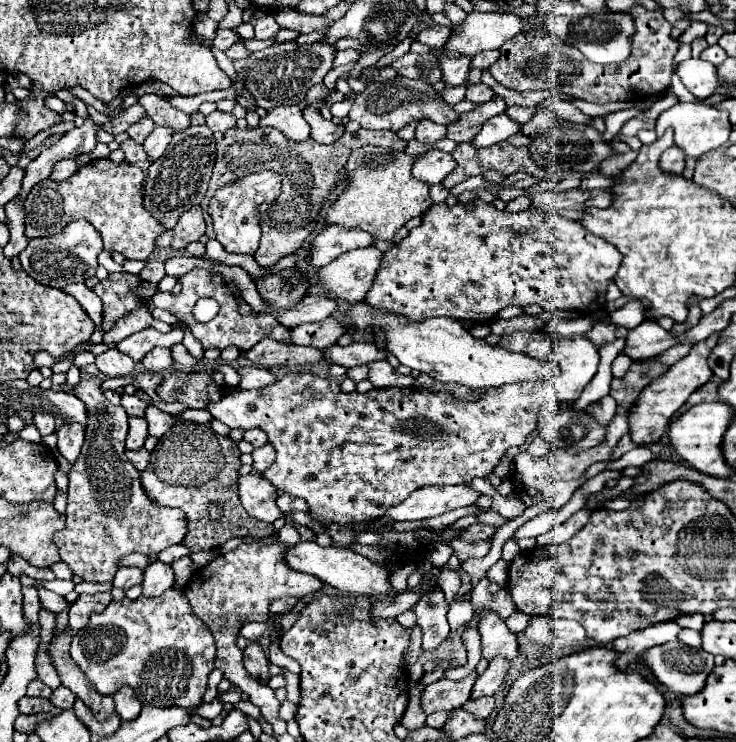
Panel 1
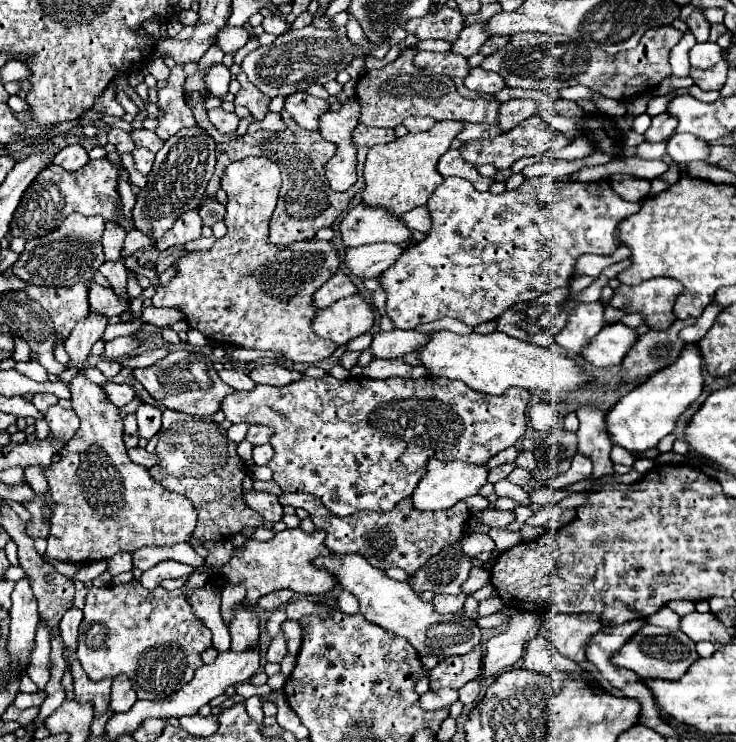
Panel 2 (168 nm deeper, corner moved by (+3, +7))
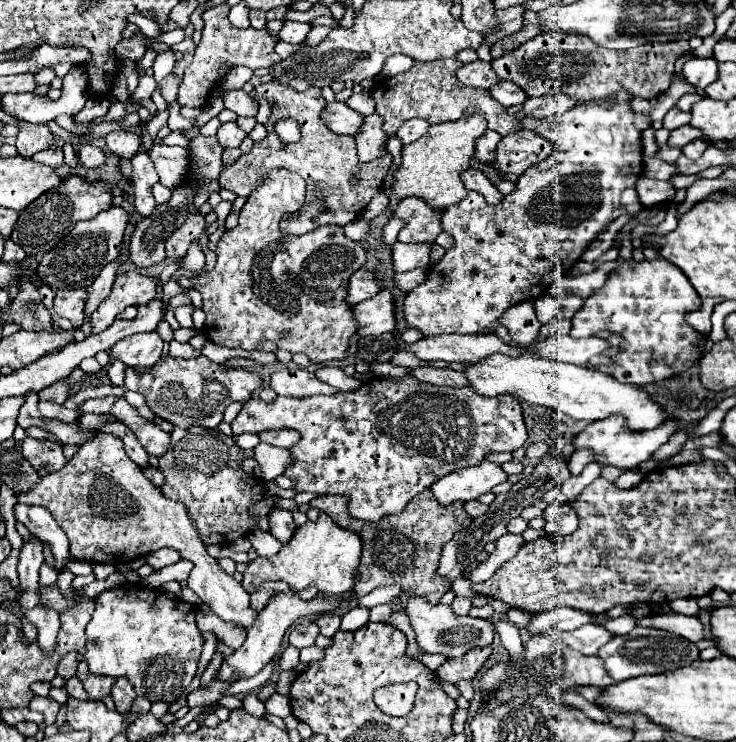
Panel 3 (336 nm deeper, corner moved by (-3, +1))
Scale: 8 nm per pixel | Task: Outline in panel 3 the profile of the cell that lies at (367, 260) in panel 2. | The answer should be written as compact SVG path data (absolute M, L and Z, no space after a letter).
M396 241L392 247L394 269L396 271L412 271L416 267L428 267L428 255L434 243L400 243Z

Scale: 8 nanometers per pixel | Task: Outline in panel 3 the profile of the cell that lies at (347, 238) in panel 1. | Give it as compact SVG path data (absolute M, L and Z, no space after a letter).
M402 199L392 217L400 217L406 223L398 235L402 243L432 243L444 231L440 223L442 211L426 207L422 199Z

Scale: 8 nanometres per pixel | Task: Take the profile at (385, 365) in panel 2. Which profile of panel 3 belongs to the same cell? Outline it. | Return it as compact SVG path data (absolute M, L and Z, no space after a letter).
M420 365L420 367L412 369L412 375L418 381L430 383L430 385L450 385L450 387L470 385L468 379L466 379L466 375L462 371L454 371L454 369L436 369L436 367Z

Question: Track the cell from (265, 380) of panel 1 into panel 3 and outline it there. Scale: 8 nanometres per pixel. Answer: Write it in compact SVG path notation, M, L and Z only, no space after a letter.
M282 369L276 371L270 379L270 387L278 395L290 395L290 397L312 397L312 395L334 395L338 393L336 387L330 387L328 383L322 383L314 377L314 373L304 369Z

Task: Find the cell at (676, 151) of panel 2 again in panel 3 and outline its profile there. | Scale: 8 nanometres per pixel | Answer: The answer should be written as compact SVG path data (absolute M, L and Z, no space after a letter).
M694 139L692 143L688 143L688 145L682 149L682 153L684 153L688 159L698 159L698 157L702 157L702 153L706 151L706 147L708 147L706 141Z

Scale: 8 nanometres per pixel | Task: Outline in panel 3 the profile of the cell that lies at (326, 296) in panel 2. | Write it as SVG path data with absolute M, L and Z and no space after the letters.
M358 269L348 285L348 303L354 307L364 299L370 299L374 293L378 293L382 289L382 281L370 273L368 269Z

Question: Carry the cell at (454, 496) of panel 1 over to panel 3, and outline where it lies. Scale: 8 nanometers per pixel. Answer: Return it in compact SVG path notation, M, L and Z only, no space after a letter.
M484 459L484 463L478 463L474 467L464 467L448 473L446 477L438 479L430 489L442 505L450 505L454 501L478 499L494 485L504 481L508 481L508 475L502 471L502 467Z

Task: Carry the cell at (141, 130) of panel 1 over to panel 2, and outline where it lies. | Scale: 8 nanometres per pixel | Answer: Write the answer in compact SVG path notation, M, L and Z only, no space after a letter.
M134 129L132 131L132 139L134 139L134 143L138 145L138 147L146 147L146 149L150 149L150 151L158 151L160 147L162 147L162 139L154 133L154 131L150 131L150 129Z

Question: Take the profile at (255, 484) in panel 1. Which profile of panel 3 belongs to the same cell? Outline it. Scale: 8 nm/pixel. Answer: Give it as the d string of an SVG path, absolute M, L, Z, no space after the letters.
M272 509L270 511L270 533L280 541L288 543L290 535L294 535L296 523L292 519L292 513L286 509Z

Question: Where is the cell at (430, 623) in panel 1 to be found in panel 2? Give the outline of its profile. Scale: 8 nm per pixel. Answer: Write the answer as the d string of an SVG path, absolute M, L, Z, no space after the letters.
M436 595L434 599L432 599L432 605L434 605L434 609L438 611L438 613L442 613L442 615L446 615L446 613L456 613L462 605L464 605L464 597L466 595Z

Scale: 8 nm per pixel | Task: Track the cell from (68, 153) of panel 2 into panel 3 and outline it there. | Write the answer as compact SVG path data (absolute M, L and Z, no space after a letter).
M82 145L78 151L78 161L82 167L100 167L106 161L106 153L96 145Z

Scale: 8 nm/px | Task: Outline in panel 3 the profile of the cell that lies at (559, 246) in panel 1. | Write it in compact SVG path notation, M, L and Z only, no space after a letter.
M626 89L610 95L608 101L610 103L578 103L574 109L548 119L520 117L520 127L548 139L554 151L542 163L524 171L516 189L506 195L502 203L488 205L480 193L470 191L458 205L444 209L442 227L454 237L454 249L446 251L442 261L430 267L426 283L406 295L404 315L410 327L420 329L426 337L442 333L478 333L486 327L496 329L500 315L510 305L538 299L546 293L548 285L570 271L606 223L624 213L634 215L642 209L636 181L644 171L642 133L652 127L652 119L650 115L632 111L632 95Z

